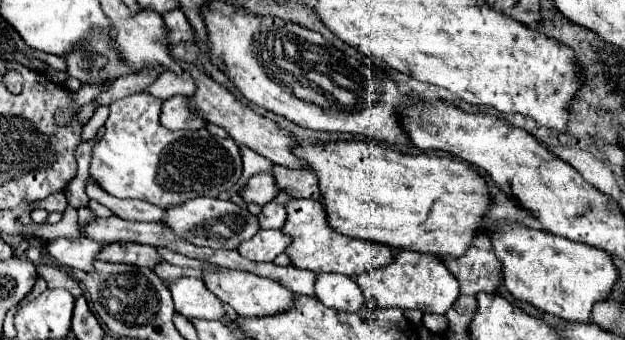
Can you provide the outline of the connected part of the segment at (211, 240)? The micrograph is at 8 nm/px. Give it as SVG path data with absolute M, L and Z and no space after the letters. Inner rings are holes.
M197 197L181 205L165 207L161 223L167 229L171 229L179 239L193 243L197 247L211 247L211 249L237 249L241 241L251 239L251 235L259 231L257 217L251 215L247 209L241 209L231 201L221 201L213 197Z

